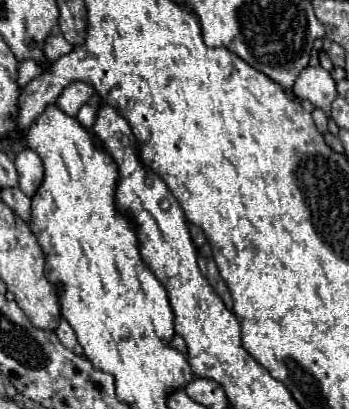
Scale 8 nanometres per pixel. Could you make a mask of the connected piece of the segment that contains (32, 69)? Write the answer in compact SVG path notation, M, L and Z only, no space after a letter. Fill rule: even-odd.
M33 60L23 61L20 63L20 66L22 67L19 68L17 79L20 87L24 87L29 81L43 73L42 67Z

